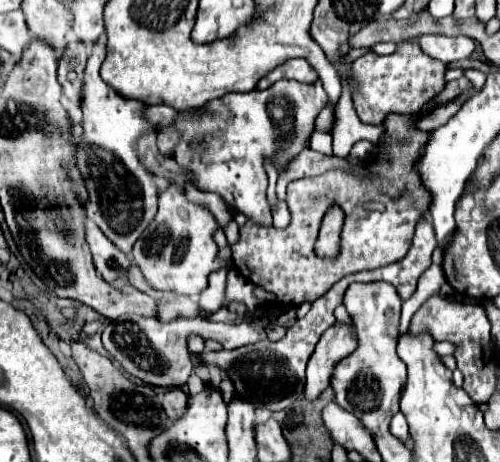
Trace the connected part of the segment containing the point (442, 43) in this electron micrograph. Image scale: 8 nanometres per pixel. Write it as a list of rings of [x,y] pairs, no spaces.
[[[420,35],[420,37],[416,37],[416,43],[426,55],[430,55],[432,59],[444,61],[444,63],[454,63],[454,61],[466,59],[476,49],[474,39],[464,37],[464,35],[458,35],[458,37]]]

